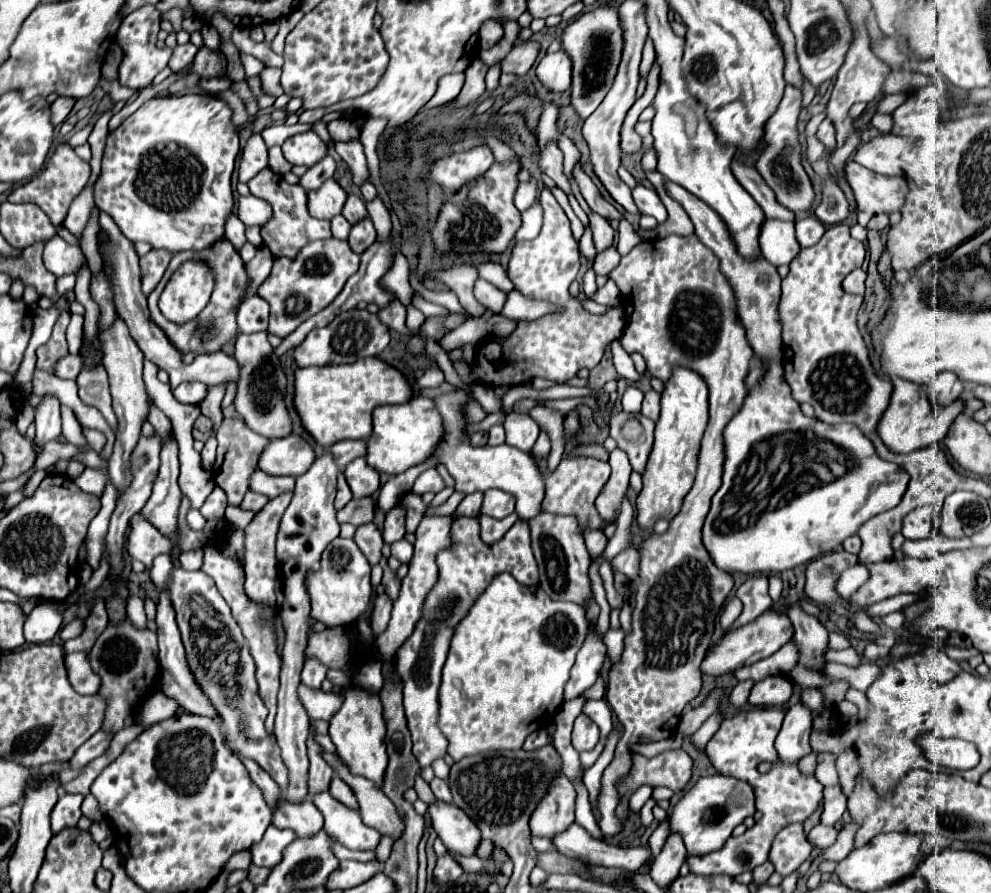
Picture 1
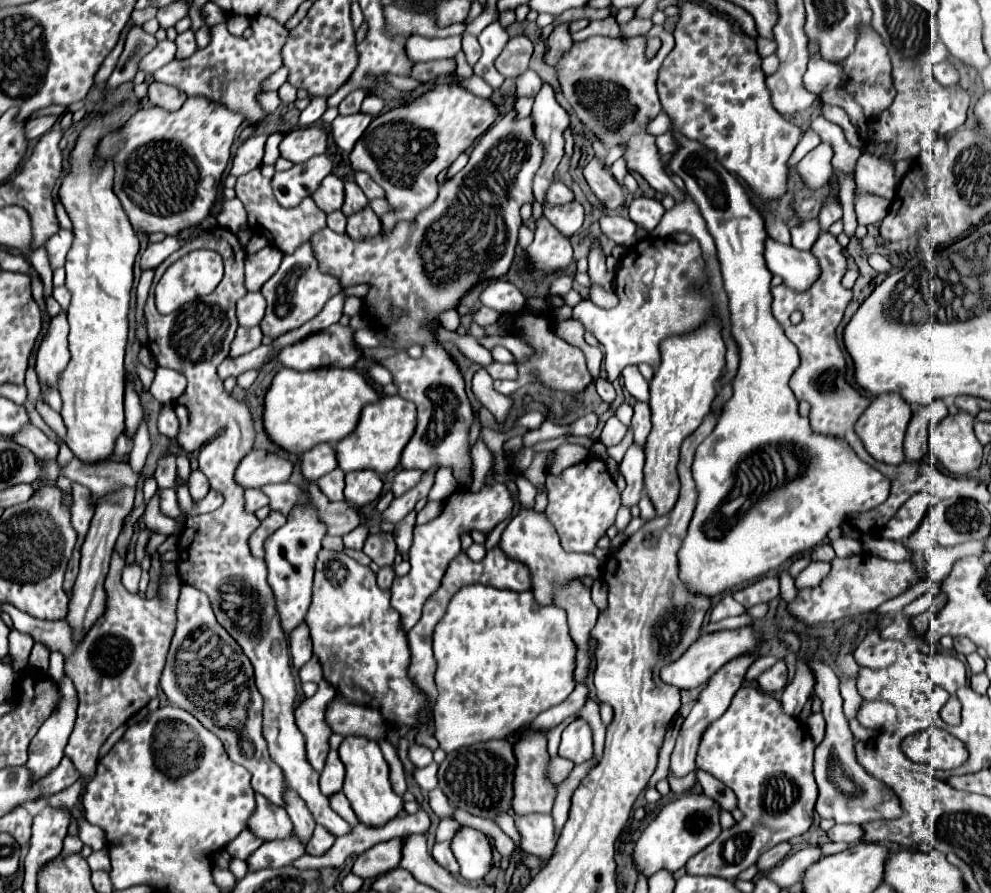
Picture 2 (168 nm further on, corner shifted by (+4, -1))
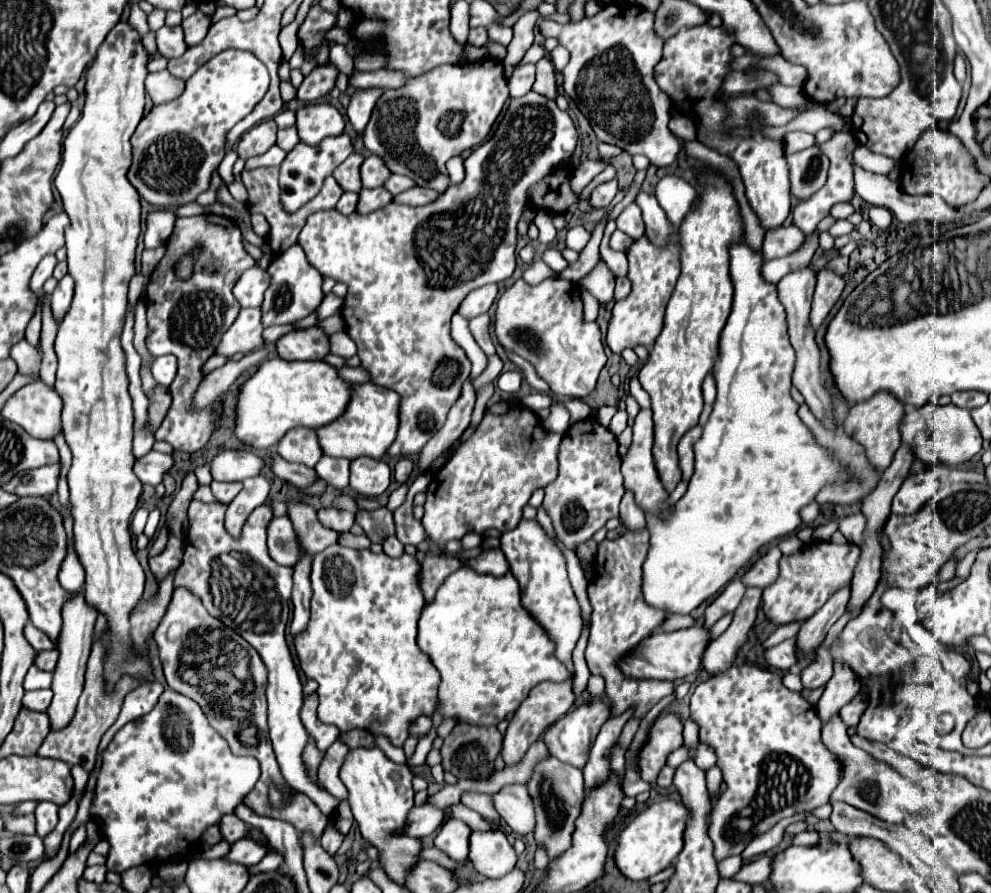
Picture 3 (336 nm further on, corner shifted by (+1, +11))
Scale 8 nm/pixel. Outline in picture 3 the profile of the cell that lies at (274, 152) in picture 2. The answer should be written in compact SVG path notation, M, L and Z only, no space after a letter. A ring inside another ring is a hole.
M286 109L286 111L280 111L278 115L274 115L274 121L278 125L278 129L288 129L288 127L294 127L296 123L296 113Z

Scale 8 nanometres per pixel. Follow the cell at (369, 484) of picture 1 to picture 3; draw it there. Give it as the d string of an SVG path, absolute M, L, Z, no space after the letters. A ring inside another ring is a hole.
M358 457L350 463L350 489L364 497L382 495L390 485L390 467L384 461Z

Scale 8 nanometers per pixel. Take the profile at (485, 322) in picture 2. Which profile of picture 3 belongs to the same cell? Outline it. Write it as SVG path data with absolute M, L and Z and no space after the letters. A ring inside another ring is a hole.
M518 279L512 287L508 287L496 305L496 321L494 333L498 341L506 347L530 361L536 373L550 385L556 397L588 397L594 387L600 369L606 365L602 333L596 323L586 323L582 315L582 299L580 287L566 279L546 279L540 285L528 285L526 281Z

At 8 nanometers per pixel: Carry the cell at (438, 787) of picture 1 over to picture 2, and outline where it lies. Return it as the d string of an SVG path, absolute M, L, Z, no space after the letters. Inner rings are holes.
M433 789L429 793L429 805L439 819L453 819L453 807L441 789Z

